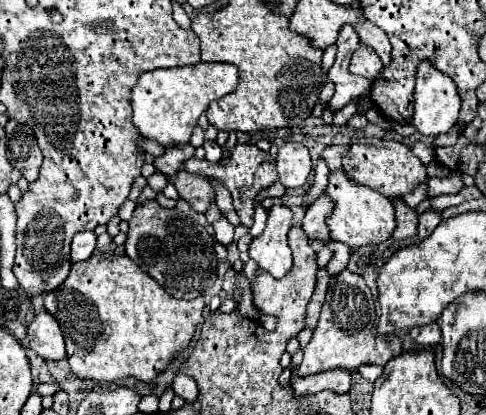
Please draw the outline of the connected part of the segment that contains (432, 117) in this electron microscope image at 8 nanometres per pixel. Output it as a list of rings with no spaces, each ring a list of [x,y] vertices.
[[[421,63],[417,69],[417,85],[415,85],[415,95],[413,95],[413,103],[415,103],[415,115],[413,115],[413,125],[417,127],[417,131],[421,135],[439,135],[439,133],[447,133],[459,117],[459,109],[461,109],[461,99],[457,95],[457,87],[451,81],[451,77],[443,75],[441,71],[437,71],[431,63]]]

